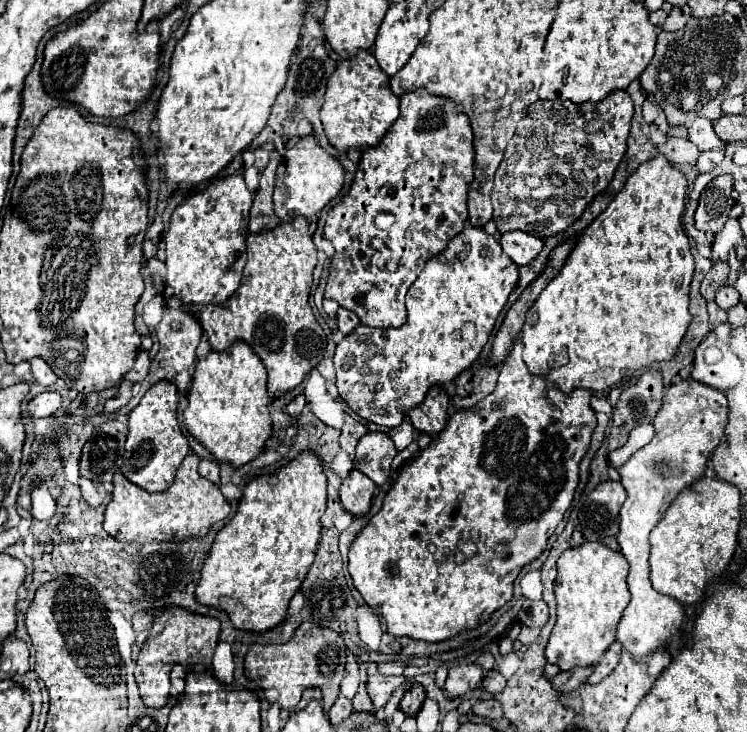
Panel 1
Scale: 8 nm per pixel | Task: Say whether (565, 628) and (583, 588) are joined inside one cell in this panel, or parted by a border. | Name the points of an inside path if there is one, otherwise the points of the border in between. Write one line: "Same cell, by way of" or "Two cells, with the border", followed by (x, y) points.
Same cell, by way of (581, 617)

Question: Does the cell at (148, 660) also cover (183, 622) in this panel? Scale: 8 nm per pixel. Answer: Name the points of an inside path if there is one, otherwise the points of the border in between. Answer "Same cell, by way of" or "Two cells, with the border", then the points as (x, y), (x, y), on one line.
Same cell, by way of (157, 640), (175, 626)

